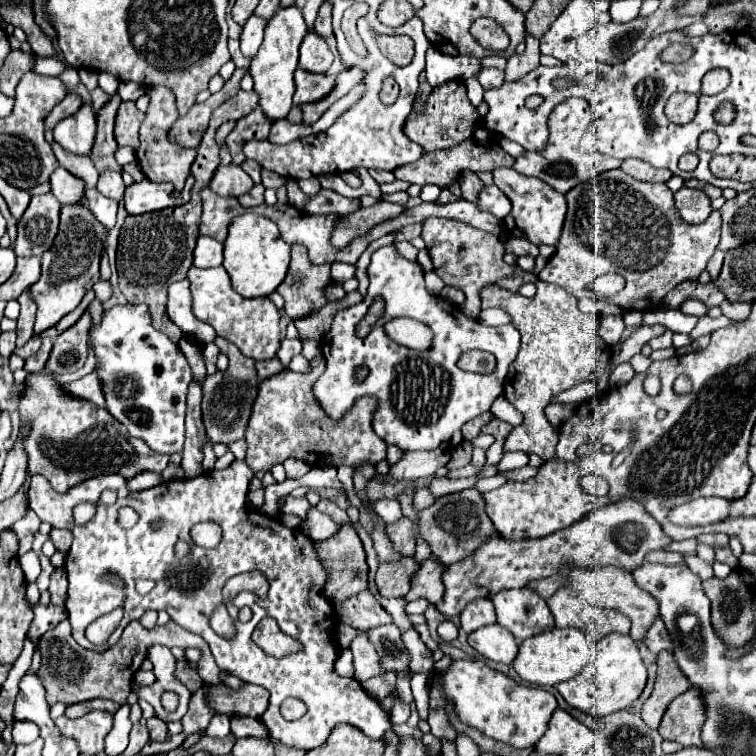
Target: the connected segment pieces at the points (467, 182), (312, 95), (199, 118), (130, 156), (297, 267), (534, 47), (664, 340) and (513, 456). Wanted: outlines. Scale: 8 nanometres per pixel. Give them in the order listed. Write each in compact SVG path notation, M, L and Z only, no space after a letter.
M467 172L459 178L459 184L461 184L461 190L463 190L463 200L469 200L473 204L477 204L477 196L483 188L483 182L477 178L477 174L473 172Z
M297 68L297 72L295 72L297 92L295 92L293 102L295 104L307 104L307 102L319 102L319 100L323 100L333 90L335 78L337 76L309 74L309 72L303 72L301 68Z
M237 68L233 72L233 76L225 82L225 86L217 94L211 94L209 100L205 100L203 104L195 104L185 116L181 116L175 122L169 138L173 142L185 146L185 148L197 148L197 144L201 142L203 132L207 130L207 122L209 122L211 112L219 104L223 104L227 98L233 98L239 92L239 82L245 74L247 74L247 68Z
M118 147L115 152L115 159L118 164L121 166L125 166L125 164L129 164L137 160L135 150L131 147Z
M291 246L291 266L287 278L277 288L285 298L285 312L293 320L325 306L325 288L331 284L329 264L311 264L305 246Z
M531 34L525 36L526 49L523 54L514 54L507 60L505 68L505 80L519 80L527 72L540 65L539 39Z
M667 330L661 336L651 339L648 342L648 345L652 348L652 350L665 349L673 346L672 339L673 332Z
M505 452L503 460L497 464L497 472L523 468L523 466L527 466L527 462L529 462L529 456L525 452Z

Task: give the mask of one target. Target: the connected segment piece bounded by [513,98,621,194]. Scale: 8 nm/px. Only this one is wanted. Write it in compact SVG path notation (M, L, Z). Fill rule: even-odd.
M567 98L549 116L551 136L549 136L549 144L545 146L545 150L543 152L525 152L523 156L519 156L515 160L513 168L525 176L535 176L535 178L547 182L561 194L567 194L577 184L587 182L587 180L599 176L601 172L619 168L621 162L617 158L593 154L593 152L589 154L579 146L579 134L583 134L589 124L591 124L591 106L583 98Z

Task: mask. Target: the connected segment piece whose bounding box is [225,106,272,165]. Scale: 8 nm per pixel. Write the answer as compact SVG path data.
M259 106L251 114L239 119L225 139L229 150L231 150L232 162L236 165L241 165L246 159L241 149L243 143L253 139L266 139L271 125L272 122L263 116Z

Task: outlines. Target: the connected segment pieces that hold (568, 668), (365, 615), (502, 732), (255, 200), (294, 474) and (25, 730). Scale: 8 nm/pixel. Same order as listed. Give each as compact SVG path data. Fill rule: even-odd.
M553 628L545 634L537 634L523 640L523 644L519 646L519 654L513 662L513 668L521 676L521 680L533 686L555 686L559 682L577 676L587 662L589 662L589 644L585 634L577 628L565 628L565 630Z
M369 590L359 592L357 596L337 604L335 610L339 610L341 622L351 624L357 630L367 630L367 628L391 624L391 616L379 606L379 602L375 600L375 596L371 596Z
M455 660L443 676L443 692L455 704L457 716L483 734L507 742L515 748L533 748L545 734L549 718L557 708L557 700L543 688L523 686L509 676L491 670L483 660Z
M255 184L255 188L251 192L247 192L245 196L239 196L239 204L245 206L245 208L253 208L253 206L259 206L263 204L263 184Z
M288 458L283 462L283 466L286 472L287 479L295 480L295 478L301 478L303 474L307 474L309 472L309 464L305 464L305 462L301 462L301 460L297 460L296 458Z
M15 722L13 724L13 742L15 744L31 744L33 740L39 738L39 726L35 722Z

